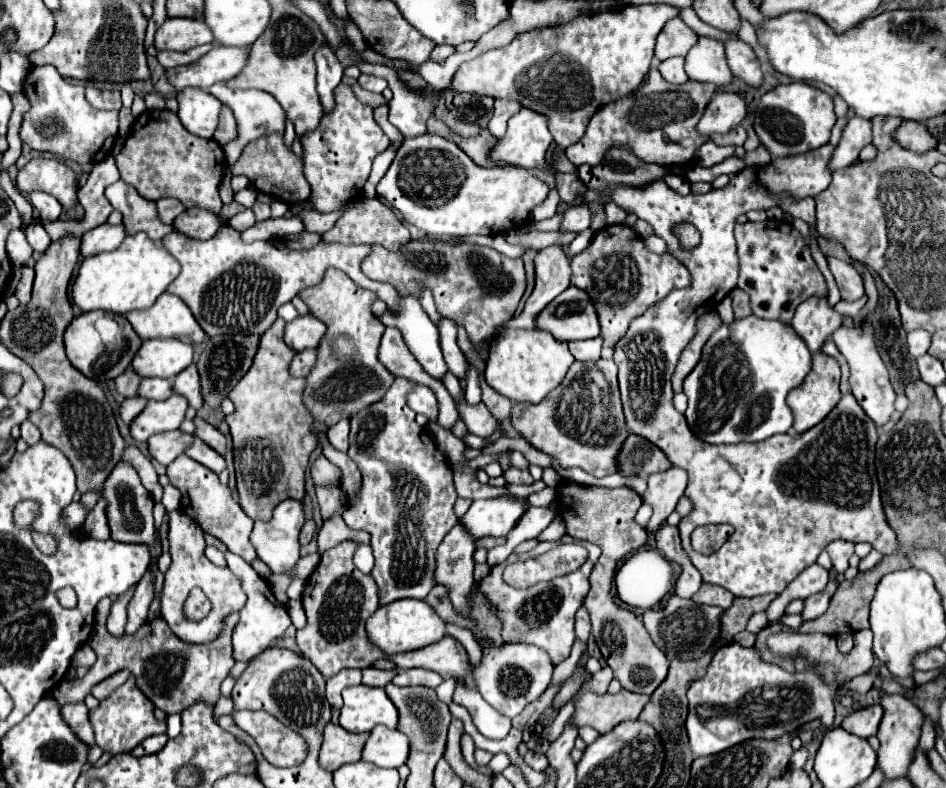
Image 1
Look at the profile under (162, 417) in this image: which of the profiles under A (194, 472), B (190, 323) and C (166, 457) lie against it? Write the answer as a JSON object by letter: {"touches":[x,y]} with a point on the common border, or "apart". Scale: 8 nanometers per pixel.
{"A":"apart","B":"apart","C":{"touches":[161,431]}}

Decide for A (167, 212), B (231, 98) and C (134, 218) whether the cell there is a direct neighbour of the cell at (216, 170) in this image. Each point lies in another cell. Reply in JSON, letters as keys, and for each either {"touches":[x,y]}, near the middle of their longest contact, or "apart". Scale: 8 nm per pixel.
{"A":{"touches":[175,198]},"B":{"touches":[224,156]},"C":{"touches":[136,190]}}

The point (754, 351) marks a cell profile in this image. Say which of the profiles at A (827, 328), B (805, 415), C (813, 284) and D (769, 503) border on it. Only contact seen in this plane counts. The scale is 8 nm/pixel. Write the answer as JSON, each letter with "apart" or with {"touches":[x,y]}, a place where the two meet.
{"A":{"touches":[801,338]},"B":{"touches":[792,390]},"C":{"touches":[769,319]},"D":{"touches":[726,443]}}

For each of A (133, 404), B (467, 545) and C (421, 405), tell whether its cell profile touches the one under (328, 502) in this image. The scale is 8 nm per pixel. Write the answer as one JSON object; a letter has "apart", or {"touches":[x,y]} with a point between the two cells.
{"A":"apart","B":"apart","C":"apart"}

